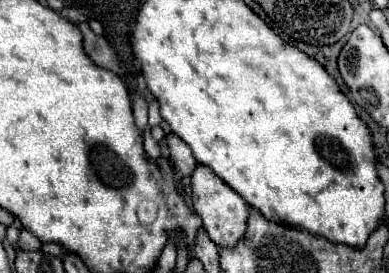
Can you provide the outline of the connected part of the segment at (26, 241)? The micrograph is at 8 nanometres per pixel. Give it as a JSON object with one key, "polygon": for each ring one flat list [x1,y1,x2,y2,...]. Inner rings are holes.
{"polygon":[[22,229,20,231,20,239,18,239,18,247,26,249,26,251,34,251,34,249,42,247,42,241,38,241,38,237,34,237,26,229]]}

